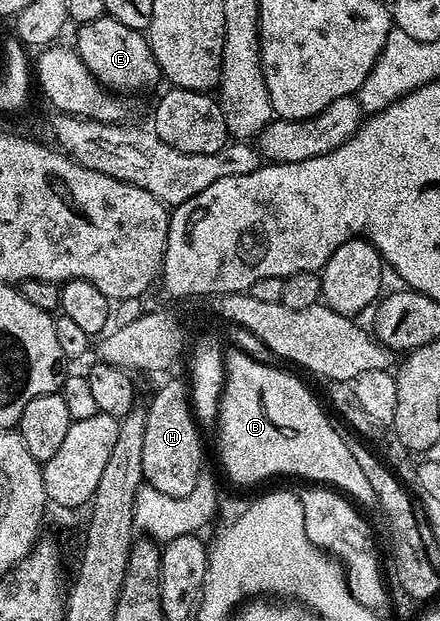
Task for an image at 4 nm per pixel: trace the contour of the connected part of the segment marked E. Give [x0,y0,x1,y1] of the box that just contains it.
[76,16,160,95]

